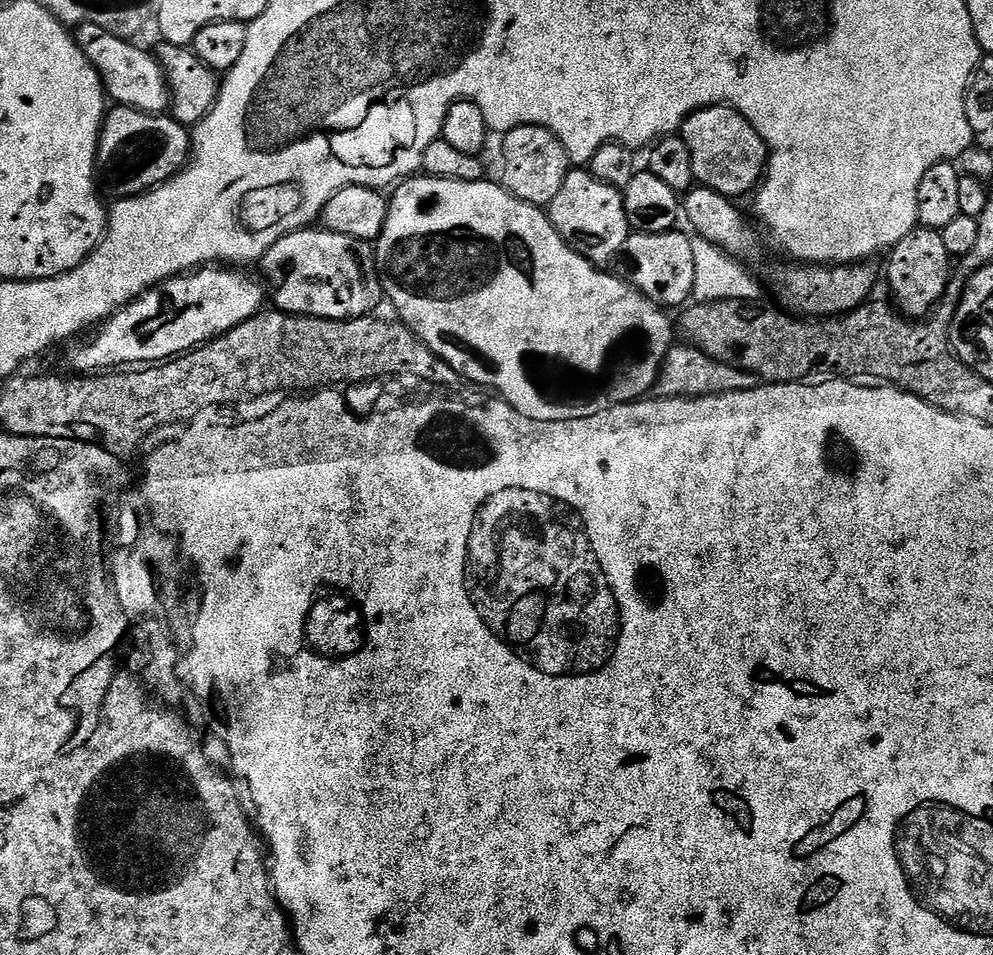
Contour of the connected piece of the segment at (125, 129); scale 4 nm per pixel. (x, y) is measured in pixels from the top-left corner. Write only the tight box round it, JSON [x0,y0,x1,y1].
[96,106,189,198]

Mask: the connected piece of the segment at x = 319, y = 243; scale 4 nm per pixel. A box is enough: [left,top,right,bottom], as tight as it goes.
[262,226,385,320]

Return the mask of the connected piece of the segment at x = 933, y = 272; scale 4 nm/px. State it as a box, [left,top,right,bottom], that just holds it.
[888,227,950,318]

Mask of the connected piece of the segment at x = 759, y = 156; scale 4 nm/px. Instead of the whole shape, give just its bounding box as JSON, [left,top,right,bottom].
[678,104,768,198]

